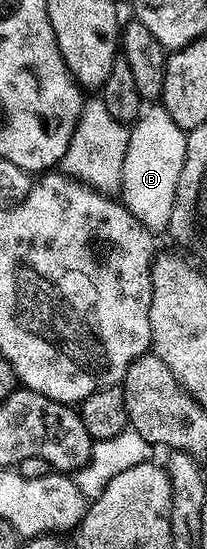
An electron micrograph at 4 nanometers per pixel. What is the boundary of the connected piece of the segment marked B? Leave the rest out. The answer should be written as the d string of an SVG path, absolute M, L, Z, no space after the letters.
M159 101L144 102L139 118L130 124L129 130L121 202L151 232L166 232L171 225L171 210L177 193L177 181L181 177L181 165L185 165L188 132L180 129Z

